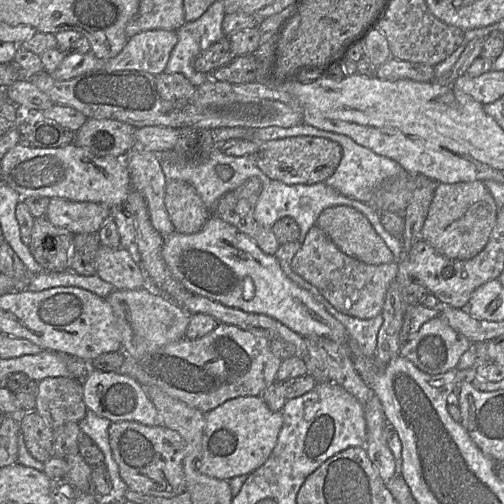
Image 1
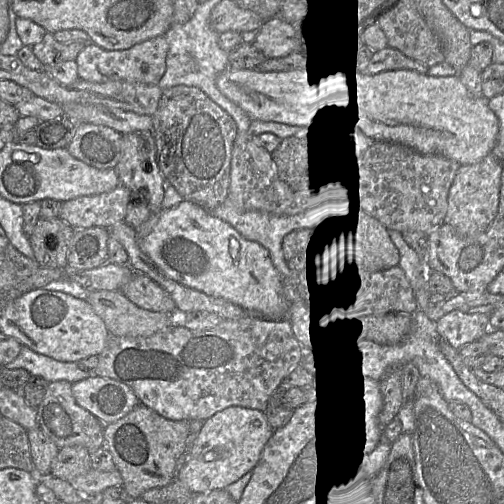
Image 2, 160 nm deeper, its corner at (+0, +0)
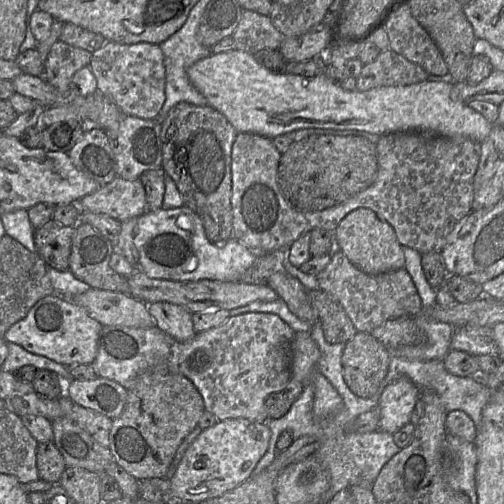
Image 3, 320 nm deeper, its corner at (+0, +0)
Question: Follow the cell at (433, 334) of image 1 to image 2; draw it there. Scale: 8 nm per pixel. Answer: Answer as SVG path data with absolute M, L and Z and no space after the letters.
M453 310L436 321L436 330L440 338L458 350L490 330L490 316Z

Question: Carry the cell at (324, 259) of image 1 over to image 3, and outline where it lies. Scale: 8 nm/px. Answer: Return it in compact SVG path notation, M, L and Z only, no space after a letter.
M335 249L331 253L331 261L316 278L319 288L343 307L357 331L371 333L390 319L414 317L423 310L417 288L405 268L369 275L357 268L341 250Z

